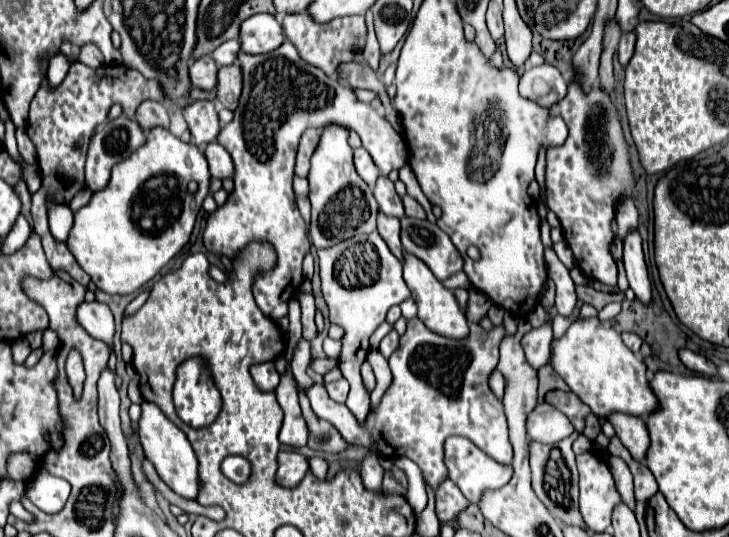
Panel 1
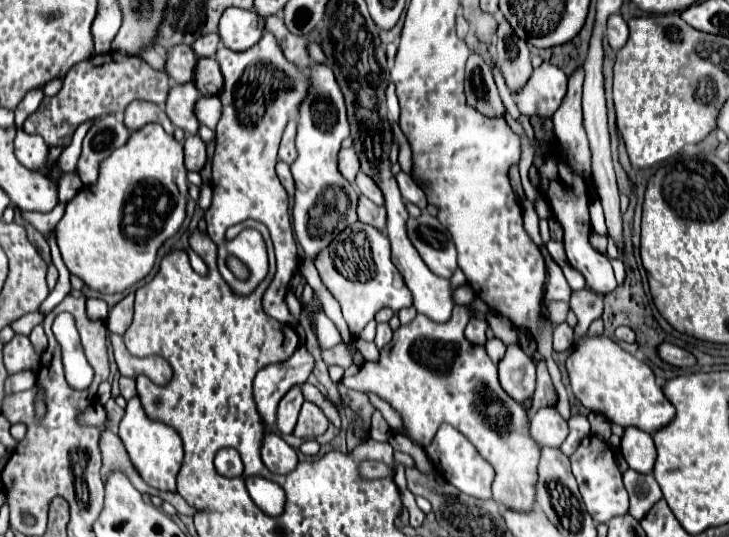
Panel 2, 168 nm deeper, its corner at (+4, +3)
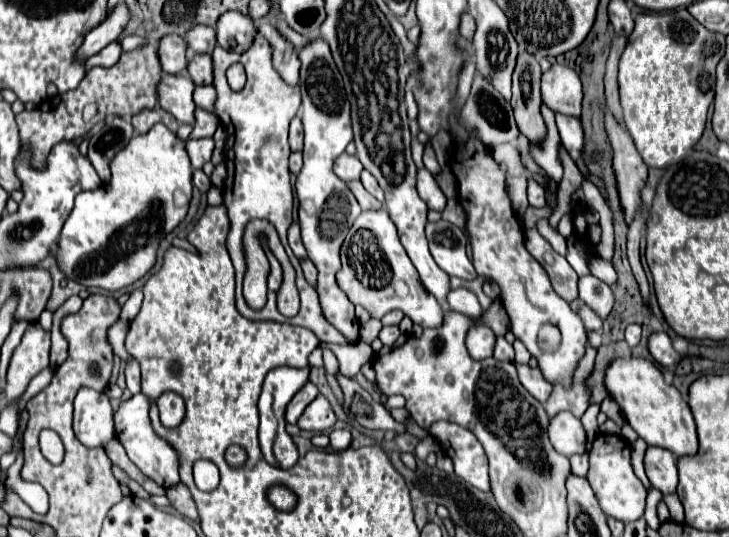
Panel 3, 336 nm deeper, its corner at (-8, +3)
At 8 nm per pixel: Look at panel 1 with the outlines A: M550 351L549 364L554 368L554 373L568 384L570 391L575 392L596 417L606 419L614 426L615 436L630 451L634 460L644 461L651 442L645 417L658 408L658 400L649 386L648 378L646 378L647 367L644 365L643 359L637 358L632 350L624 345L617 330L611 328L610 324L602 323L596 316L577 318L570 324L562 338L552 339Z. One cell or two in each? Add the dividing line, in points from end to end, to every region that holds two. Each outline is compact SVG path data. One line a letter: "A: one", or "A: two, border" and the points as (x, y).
A: two, border (606, 418), (612, 411), (621, 411), (644, 419)

